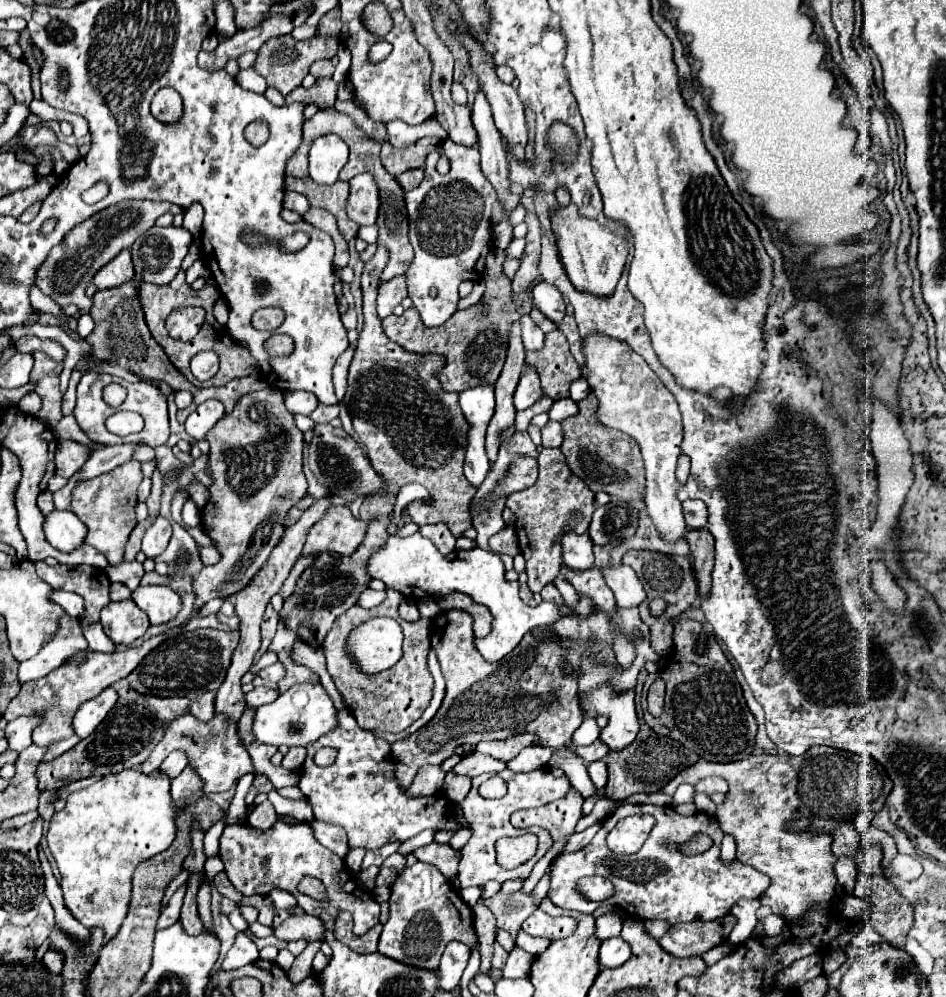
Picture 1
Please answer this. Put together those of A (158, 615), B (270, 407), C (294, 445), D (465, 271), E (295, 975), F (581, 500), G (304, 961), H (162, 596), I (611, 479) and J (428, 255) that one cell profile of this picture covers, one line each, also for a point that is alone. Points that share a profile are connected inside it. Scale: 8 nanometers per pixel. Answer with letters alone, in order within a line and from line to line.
A H
B C
D J
E G
F
I

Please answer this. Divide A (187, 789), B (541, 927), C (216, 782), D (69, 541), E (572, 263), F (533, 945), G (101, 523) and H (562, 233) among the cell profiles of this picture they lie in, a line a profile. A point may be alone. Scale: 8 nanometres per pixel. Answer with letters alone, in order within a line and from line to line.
A
B
C
D
E H
F
G

